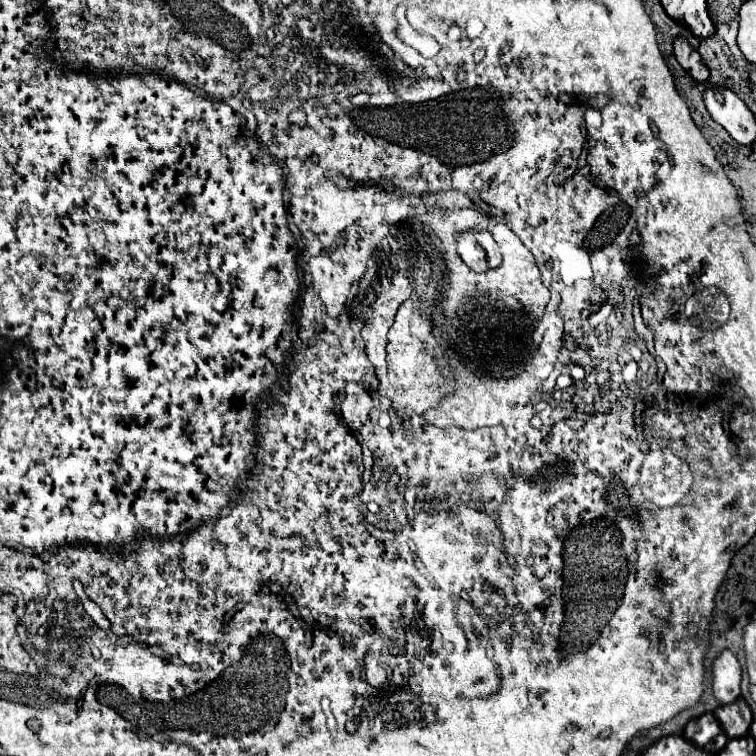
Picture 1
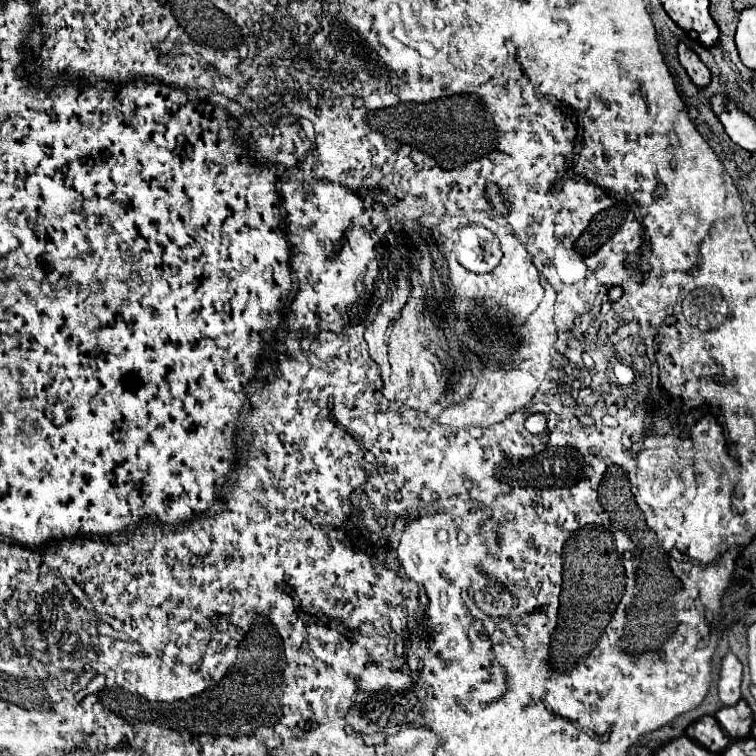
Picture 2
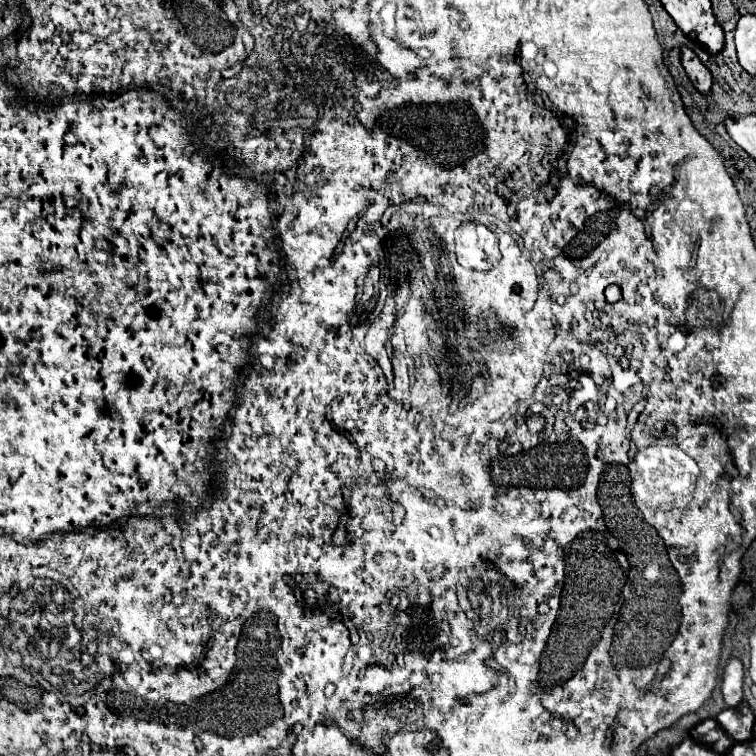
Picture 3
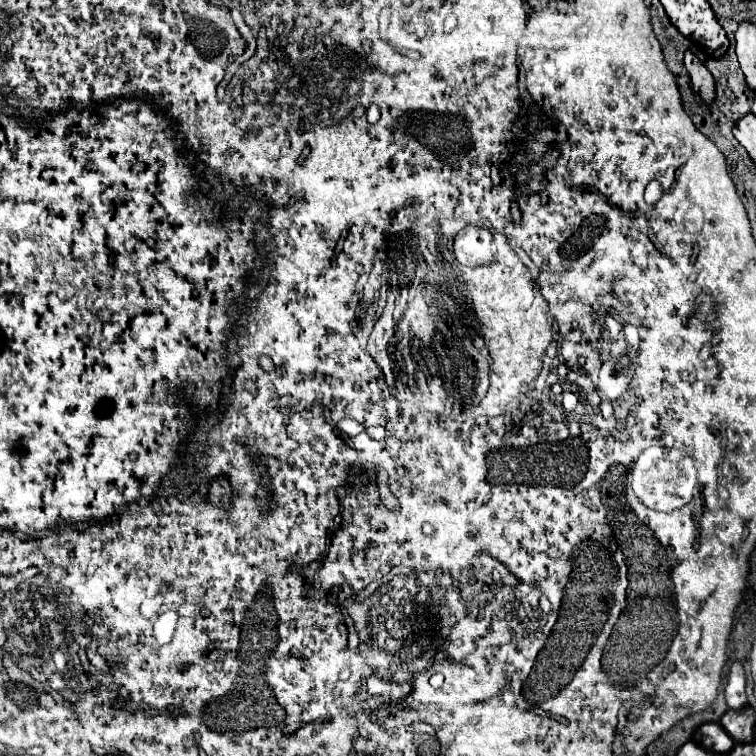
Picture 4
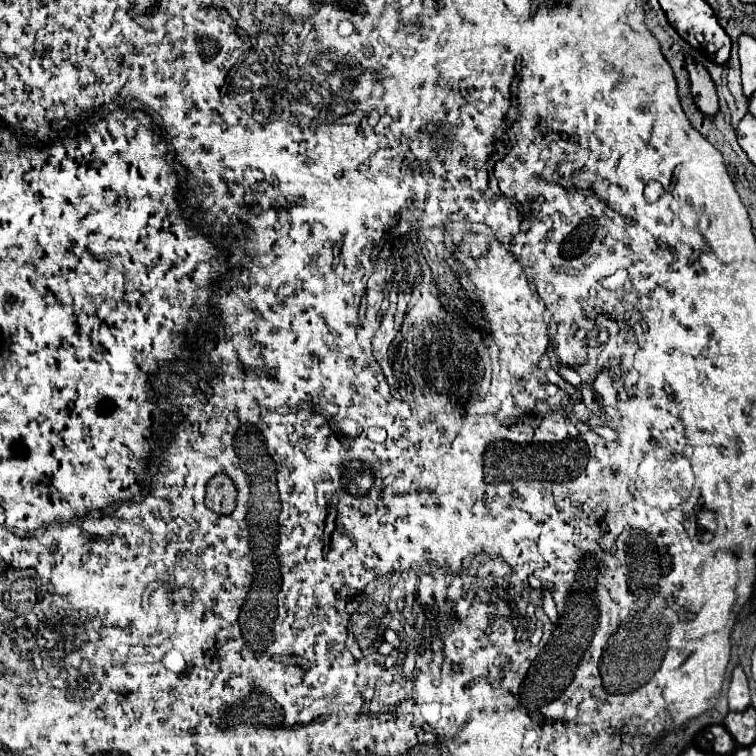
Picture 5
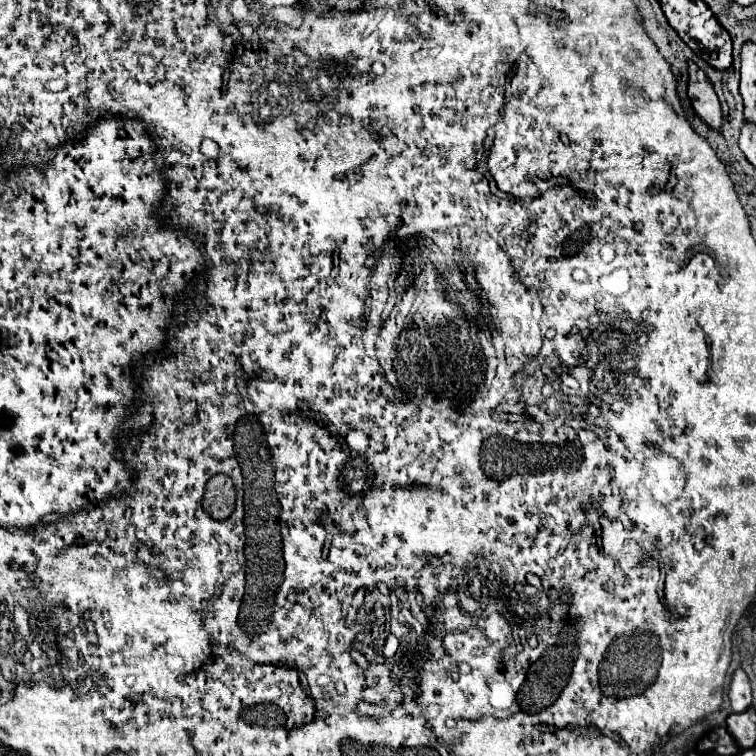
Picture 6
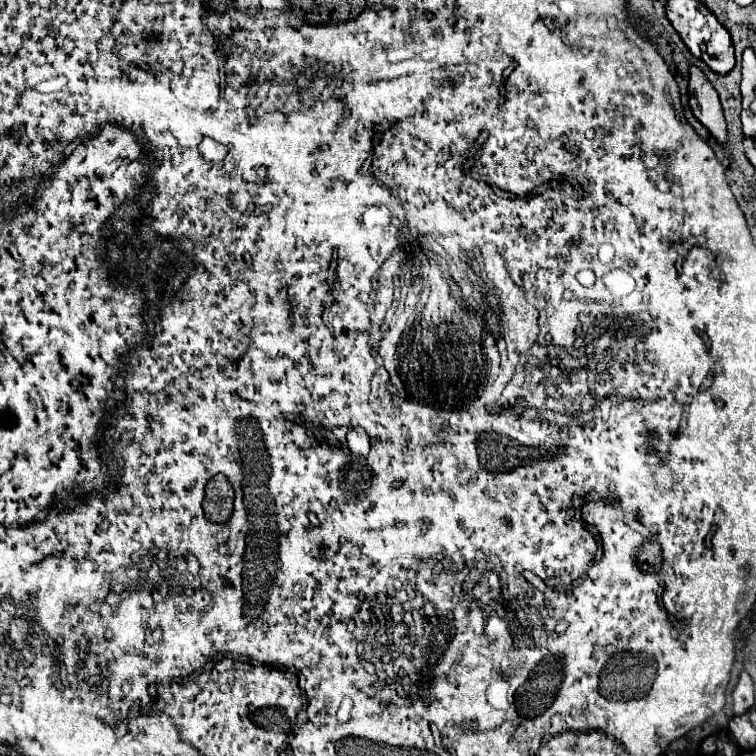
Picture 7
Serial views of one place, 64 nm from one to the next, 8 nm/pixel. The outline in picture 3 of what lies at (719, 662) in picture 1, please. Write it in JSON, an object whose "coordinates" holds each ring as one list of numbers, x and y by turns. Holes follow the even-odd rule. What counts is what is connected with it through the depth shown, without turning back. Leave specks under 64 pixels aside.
{"coordinates":[[732,656,724,668,724,676,722,676,722,696,724,696,724,702,726,706,736,706,744,700,742,696,742,676,744,676,744,670,742,670,742,662]]}

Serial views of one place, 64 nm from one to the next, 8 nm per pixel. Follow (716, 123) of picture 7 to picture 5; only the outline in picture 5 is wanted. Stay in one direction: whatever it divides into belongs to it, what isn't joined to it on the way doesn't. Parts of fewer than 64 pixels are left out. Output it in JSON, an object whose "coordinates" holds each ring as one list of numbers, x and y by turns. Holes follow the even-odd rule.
{"coordinates":[[686,54,686,68,690,74,690,82,692,82,692,96,696,106,712,116,718,112,718,96,716,96,716,88,712,84,712,78,708,76,706,68,702,64,698,64,690,54]]}

